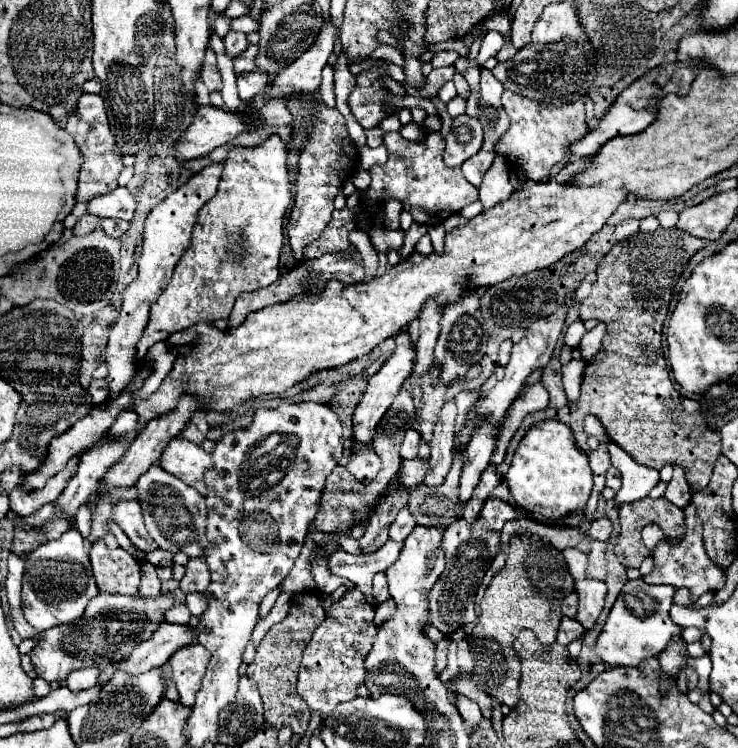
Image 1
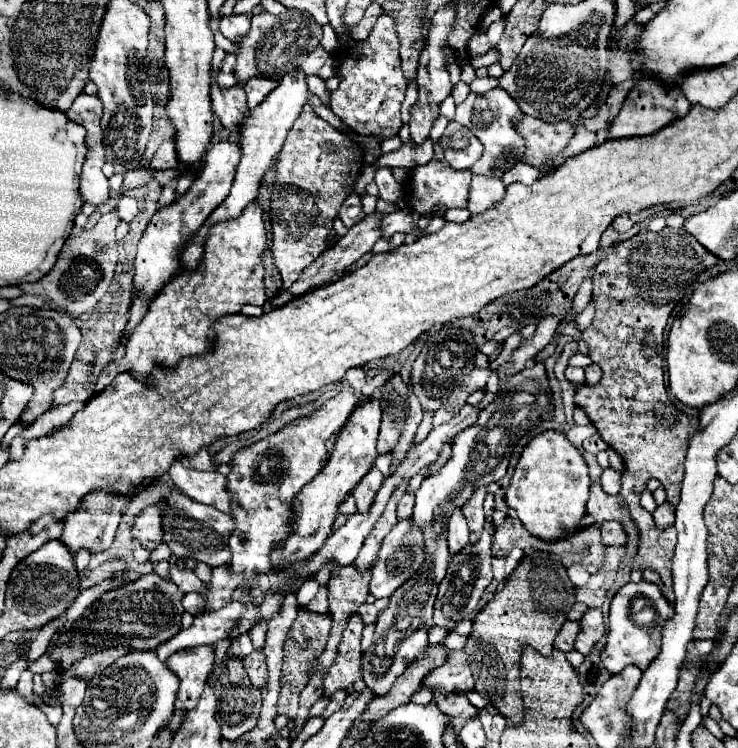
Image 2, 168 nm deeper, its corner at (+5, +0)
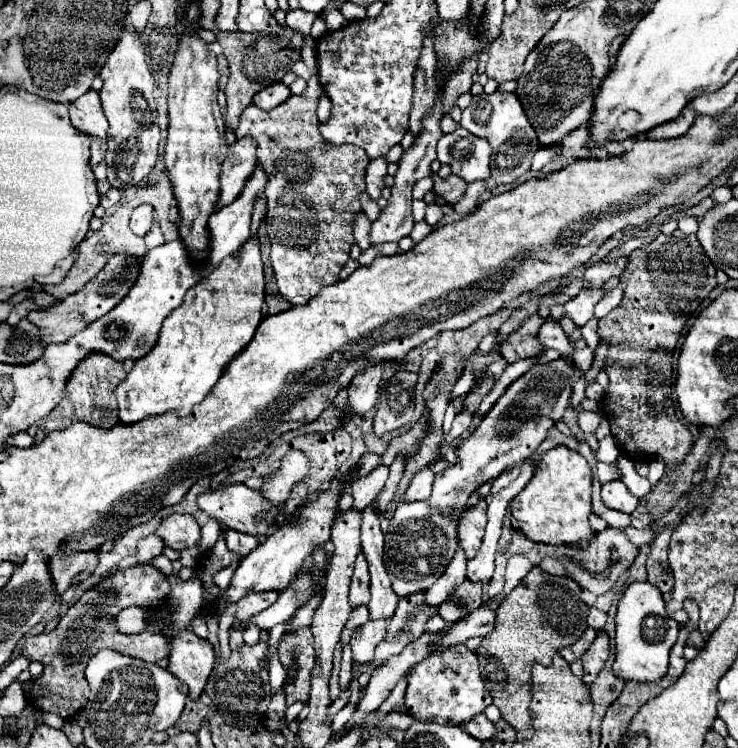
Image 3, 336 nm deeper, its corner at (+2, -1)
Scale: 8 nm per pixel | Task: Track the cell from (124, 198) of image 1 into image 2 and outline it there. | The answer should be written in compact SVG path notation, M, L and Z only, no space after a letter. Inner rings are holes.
M126 194L120 196L118 206L116 206L116 212L118 212L120 220L124 220L124 222L132 222L134 216L138 214L138 202L136 202L136 198L126 196Z

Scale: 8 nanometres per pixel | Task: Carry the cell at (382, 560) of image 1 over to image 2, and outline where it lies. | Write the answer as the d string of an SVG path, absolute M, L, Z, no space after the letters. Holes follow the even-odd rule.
M412 520L398 522L382 540L374 576L370 580L370 594L376 598L390 596L402 582L406 582L422 564L422 534L412 530Z

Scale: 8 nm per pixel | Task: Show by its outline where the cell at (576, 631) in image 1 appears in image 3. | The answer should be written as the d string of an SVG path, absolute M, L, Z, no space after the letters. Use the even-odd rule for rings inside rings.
M587 629L587 631L581 635L581 639L579 639L577 643L565 647L565 649L561 651L561 655L563 655L569 663L575 661L575 659L579 659L579 657L589 649L589 645L591 645L591 641L593 641L595 637L597 637L597 631L595 631L595 629Z

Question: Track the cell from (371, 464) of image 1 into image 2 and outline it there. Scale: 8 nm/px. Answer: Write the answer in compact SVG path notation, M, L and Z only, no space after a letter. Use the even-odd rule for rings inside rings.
M372 466L370 472L364 476L364 480L360 480L360 484L356 484L356 488L350 492L354 498L356 498L356 506L358 506L358 512L366 512L378 492L378 488L382 486L382 472Z

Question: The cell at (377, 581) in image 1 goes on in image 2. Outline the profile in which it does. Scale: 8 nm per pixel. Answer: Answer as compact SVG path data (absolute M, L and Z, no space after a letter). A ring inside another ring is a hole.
M378 598L378 600L376 600L376 602L372 602L372 604L364 602L364 604L360 606L358 614L362 616L364 624L372 624L372 622L376 622L378 614L380 614L380 612L382 612L386 606L388 606L388 598Z

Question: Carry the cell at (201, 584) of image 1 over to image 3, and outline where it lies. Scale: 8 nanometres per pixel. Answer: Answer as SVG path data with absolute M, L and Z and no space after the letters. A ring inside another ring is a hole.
M263 591L263 593L245 593L237 601L237 621L247 621L247 617L255 617L263 609L271 607L277 601L277 591Z

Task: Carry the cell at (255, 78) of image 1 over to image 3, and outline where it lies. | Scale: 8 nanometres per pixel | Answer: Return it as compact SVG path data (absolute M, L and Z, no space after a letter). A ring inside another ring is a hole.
M273 83L273 85L265 87L265 89L261 89L261 91L253 97L253 103L255 103L259 109L263 109L263 111L271 111L273 107L281 105L283 101L287 101L289 95L291 95L291 93L289 93L289 87L287 87L287 85L283 85L283 83Z

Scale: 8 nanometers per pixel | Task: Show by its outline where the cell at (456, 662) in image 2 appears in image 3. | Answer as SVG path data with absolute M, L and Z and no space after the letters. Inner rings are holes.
M461 649L445 655L433 653L431 657L415 665L407 675L405 707L407 713L417 721L441 721L443 725L451 721L453 725L461 725L479 715L491 703L493 701L489 691L485 689L475 651Z

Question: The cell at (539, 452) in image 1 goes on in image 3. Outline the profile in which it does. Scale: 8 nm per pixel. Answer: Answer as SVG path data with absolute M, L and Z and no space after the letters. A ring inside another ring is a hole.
M563 445L549 449L539 461L533 479L523 493L513 499L511 513L519 521L523 535L545 545L579 545L587 547L593 537L589 523L591 511L591 469L587 459Z

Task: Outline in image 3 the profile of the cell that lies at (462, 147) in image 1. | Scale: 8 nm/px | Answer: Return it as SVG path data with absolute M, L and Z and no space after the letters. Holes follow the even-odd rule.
M463 127L443 135L437 145L437 159L451 165L453 175L467 183L489 179L491 145Z

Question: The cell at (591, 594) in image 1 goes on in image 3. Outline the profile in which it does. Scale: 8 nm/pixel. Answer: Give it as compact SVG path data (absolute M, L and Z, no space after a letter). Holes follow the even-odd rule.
M601 631L601 633L597 635L597 639L593 641L593 645L589 647L589 651L581 657L583 667L585 667L585 671L583 671L583 681L585 681L587 685L593 685L593 681L597 679L599 671L603 669L607 657L609 657L609 637Z

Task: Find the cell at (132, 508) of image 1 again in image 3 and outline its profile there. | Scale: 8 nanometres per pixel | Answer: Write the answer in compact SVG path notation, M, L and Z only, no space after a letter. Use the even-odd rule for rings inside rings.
M169 515L157 529L157 535L173 549L197 547L201 541L201 527L191 515Z

